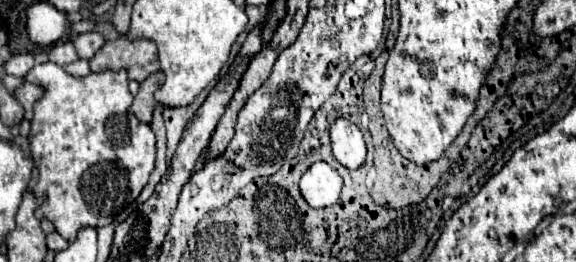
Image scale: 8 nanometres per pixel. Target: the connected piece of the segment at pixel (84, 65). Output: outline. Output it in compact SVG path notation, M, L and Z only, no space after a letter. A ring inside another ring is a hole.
M76 60L72 64L66 64L64 70L76 78L82 78L82 76L88 76L90 74L90 66L88 66L88 60Z

